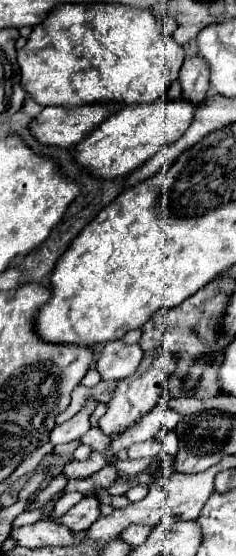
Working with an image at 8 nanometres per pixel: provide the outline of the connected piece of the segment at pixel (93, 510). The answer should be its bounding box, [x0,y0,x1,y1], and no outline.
[57,497,101,531]

